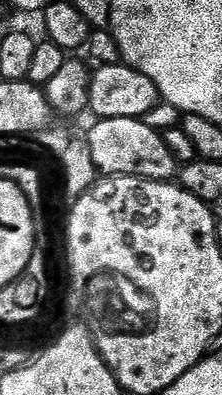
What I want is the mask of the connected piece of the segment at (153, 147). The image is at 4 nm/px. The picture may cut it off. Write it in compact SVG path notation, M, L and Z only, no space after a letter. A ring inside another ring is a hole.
M102 118L92 123L87 134L96 173L101 176L120 176L126 174L132 178L146 178L156 182L168 182L178 173L179 161L173 155L171 147L165 143L166 135L162 131L151 128L140 118Z

